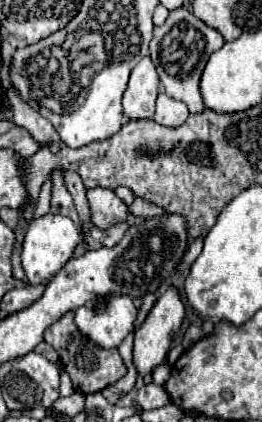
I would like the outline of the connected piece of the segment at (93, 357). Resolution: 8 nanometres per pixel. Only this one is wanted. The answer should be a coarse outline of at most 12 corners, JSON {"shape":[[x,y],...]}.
{"shape":[[73,313],[43,335],[79,393],[117,383],[127,367],[117,349],[85,337]]}

